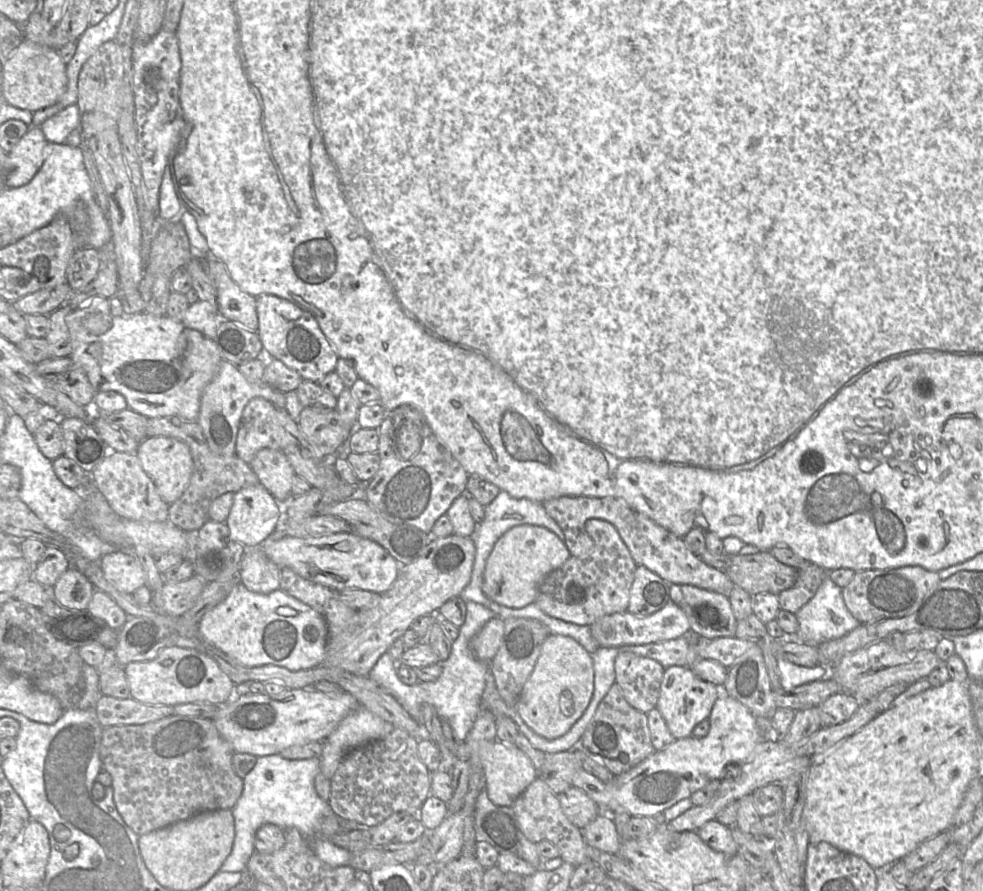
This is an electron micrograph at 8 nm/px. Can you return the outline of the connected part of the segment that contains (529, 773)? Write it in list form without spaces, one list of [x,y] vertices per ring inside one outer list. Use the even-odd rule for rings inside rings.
[[[496,739],[489,742],[480,742],[478,750],[485,773],[485,789],[489,799],[498,806],[512,807],[517,797],[537,777],[530,758],[512,744],[503,744]]]

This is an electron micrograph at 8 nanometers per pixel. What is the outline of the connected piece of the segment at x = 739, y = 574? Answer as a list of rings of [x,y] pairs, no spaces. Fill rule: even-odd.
[[[769,551],[730,556],[726,574],[734,585],[752,596],[759,593],[778,595],[791,588],[798,577],[797,569],[778,561]]]

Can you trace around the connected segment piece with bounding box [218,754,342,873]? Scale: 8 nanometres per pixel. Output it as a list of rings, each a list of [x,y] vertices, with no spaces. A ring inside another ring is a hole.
[[[279,754],[257,757],[254,768],[242,779],[243,790],[231,808],[234,818],[234,840],[231,852],[218,872],[246,871],[249,858],[255,850],[256,831],[264,824],[274,824],[283,830],[296,828],[307,840],[329,838],[342,831],[339,818],[317,794],[315,776],[320,772],[320,757],[290,760]]]

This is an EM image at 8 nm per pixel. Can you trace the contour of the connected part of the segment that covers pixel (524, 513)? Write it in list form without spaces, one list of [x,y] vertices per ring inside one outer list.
[[[500,490],[496,498],[485,506],[484,518],[481,522],[477,523],[475,532],[471,536],[474,540],[476,548],[474,565],[470,579],[471,583],[475,573],[476,564],[479,563],[478,569],[479,571],[482,569],[483,572],[487,559],[497,540],[512,527],[524,524],[546,527],[555,533],[559,539],[563,541],[565,540],[563,531],[555,520],[546,512],[542,503],[527,498],[516,499],[510,496],[506,491]]]

